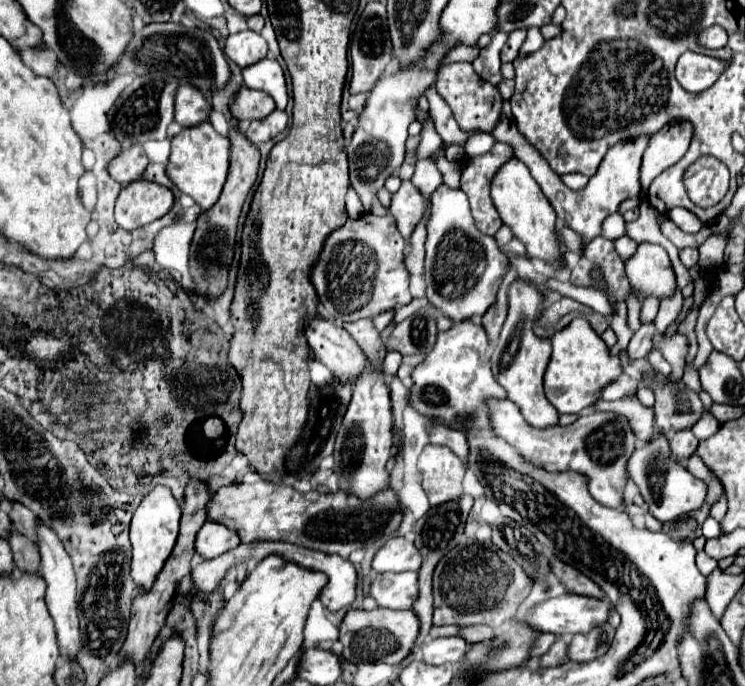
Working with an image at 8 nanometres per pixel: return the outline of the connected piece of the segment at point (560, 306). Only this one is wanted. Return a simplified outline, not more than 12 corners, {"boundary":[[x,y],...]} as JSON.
{"boundary":[[563,297],[551,303],[535,331],[551,337],[583,317],[601,335],[609,321],[591,307]]}

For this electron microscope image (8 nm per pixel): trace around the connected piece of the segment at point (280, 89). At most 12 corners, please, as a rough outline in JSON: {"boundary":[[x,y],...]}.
{"boundary":[[275,59],[245,67],[249,89],[271,95],[277,109],[288,103],[283,69]]}

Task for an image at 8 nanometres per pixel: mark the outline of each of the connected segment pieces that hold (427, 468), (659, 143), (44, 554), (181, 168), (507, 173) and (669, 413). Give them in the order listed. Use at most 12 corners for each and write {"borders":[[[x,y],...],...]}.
{"borders":[[[425,445],[417,469],[431,505],[463,495],[465,465]],[[669,123],[643,153],[643,191],[685,155],[693,129]],[[37,519],[47,609],[63,655],[81,649],[75,575],[57,533]],[[209,121],[171,141],[167,175],[207,211],[231,143]],[[525,163],[491,181],[503,223],[529,257],[563,261],[557,215]],[[645,381],[655,391],[659,431],[693,427],[703,413],[683,383]]]}

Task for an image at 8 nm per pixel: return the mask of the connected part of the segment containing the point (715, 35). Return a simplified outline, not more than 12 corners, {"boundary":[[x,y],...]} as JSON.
{"boundary":[[721,27],[705,29],[701,45],[723,47],[727,33]]}

